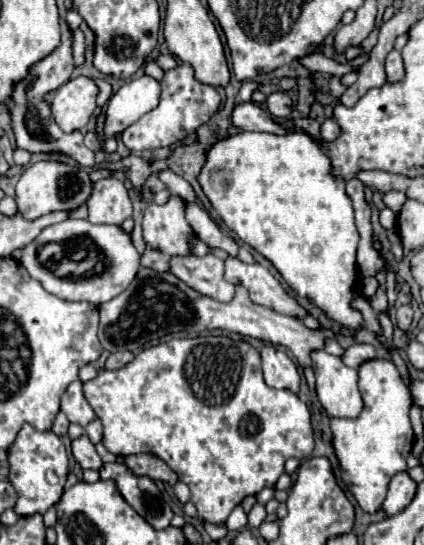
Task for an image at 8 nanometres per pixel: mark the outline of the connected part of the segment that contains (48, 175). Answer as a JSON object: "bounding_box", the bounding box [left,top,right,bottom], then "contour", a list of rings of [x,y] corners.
{"bounding_box":[16,160,92,220],"contour":[[[40,160],[22,172],[16,184],[16,204],[22,216],[26,216],[26,220],[36,220],[56,210],[76,210],[90,196],[90,192],[92,182],[84,168],[52,160]]]}

